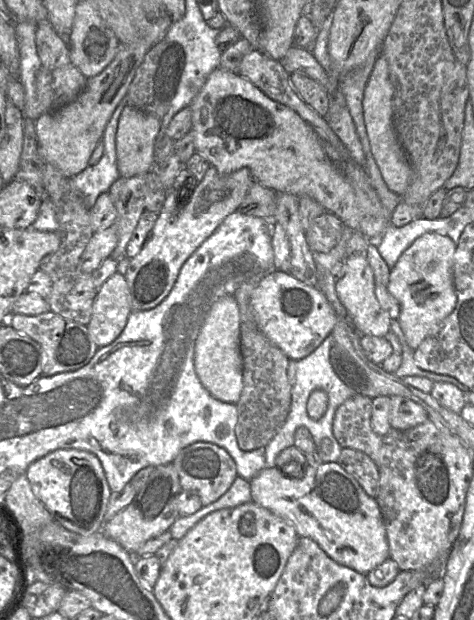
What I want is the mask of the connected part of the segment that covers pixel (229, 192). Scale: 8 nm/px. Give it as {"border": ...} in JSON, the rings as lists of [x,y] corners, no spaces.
{"border":[[[211,166],[189,197],[179,198],[175,190],[168,190],[151,236],[141,251],[130,259],[124,275],[132,311],[153,309],[169,295],[184,263],[227,216],[237,212],[254,181],[248,168],[222,175]]]}

